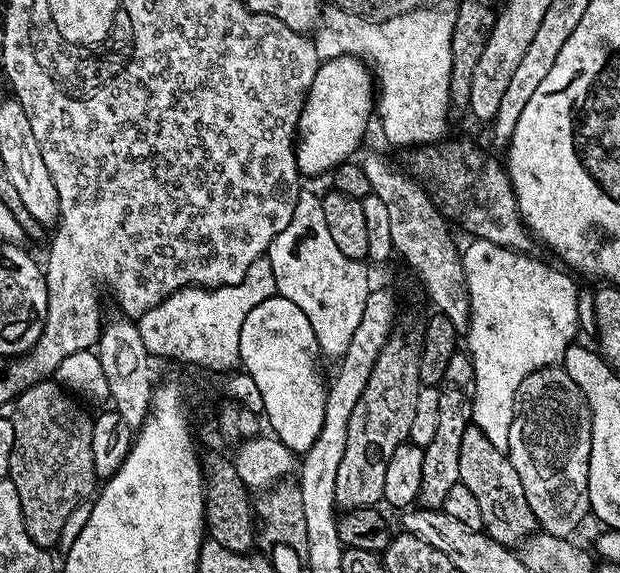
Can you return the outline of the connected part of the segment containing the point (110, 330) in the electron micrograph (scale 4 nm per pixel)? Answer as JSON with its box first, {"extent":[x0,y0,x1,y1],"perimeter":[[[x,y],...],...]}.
{"extent":[95,315,154,431],"perimeter":[[[116,315],[104,322],[101,335],[97,338],[95,352],[99,363],[103,363],[103,375],[107,375],[107,391],[112,408],[136,431],[141,428],[145,418],[153,408],[154,362],[149,356],[147,347],[143,347],[143,339],[139,336],[136,320],[124,315]]]}

